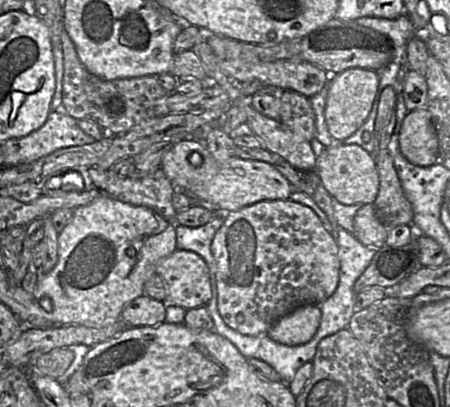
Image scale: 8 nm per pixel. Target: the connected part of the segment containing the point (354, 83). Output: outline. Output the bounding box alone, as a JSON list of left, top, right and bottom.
[325,68,379,140]

